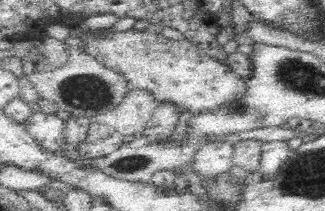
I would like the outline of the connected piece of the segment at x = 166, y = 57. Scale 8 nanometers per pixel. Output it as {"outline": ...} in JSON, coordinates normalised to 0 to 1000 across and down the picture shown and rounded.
{"outline":[[[277,109],[243,123],[215,156],[200,161],[215,190],[234,194],[258,246],[277,251],[320,318],[338,322],[360,346],[394,403],[397,417],[455,436],[480,493],[517,493],[542,502],[551,545],[588,536],[597,545],[634,545],[634,536],[665,536],[665,526],[705,526],[751,545],[757,536],[757,460],[766,450],[766,412],[757,403],[757,365],[745,318],[720,284],[677,294],[600,218],[572,180],[554,180],[520,161],[480,161],[443,147],[394,147],[357,156],[348,133],[335,147],[292,152],[277,133]]]}

